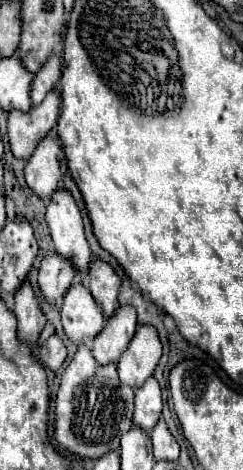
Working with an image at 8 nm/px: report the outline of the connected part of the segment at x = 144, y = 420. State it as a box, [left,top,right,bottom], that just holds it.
[133,377,161,433]

